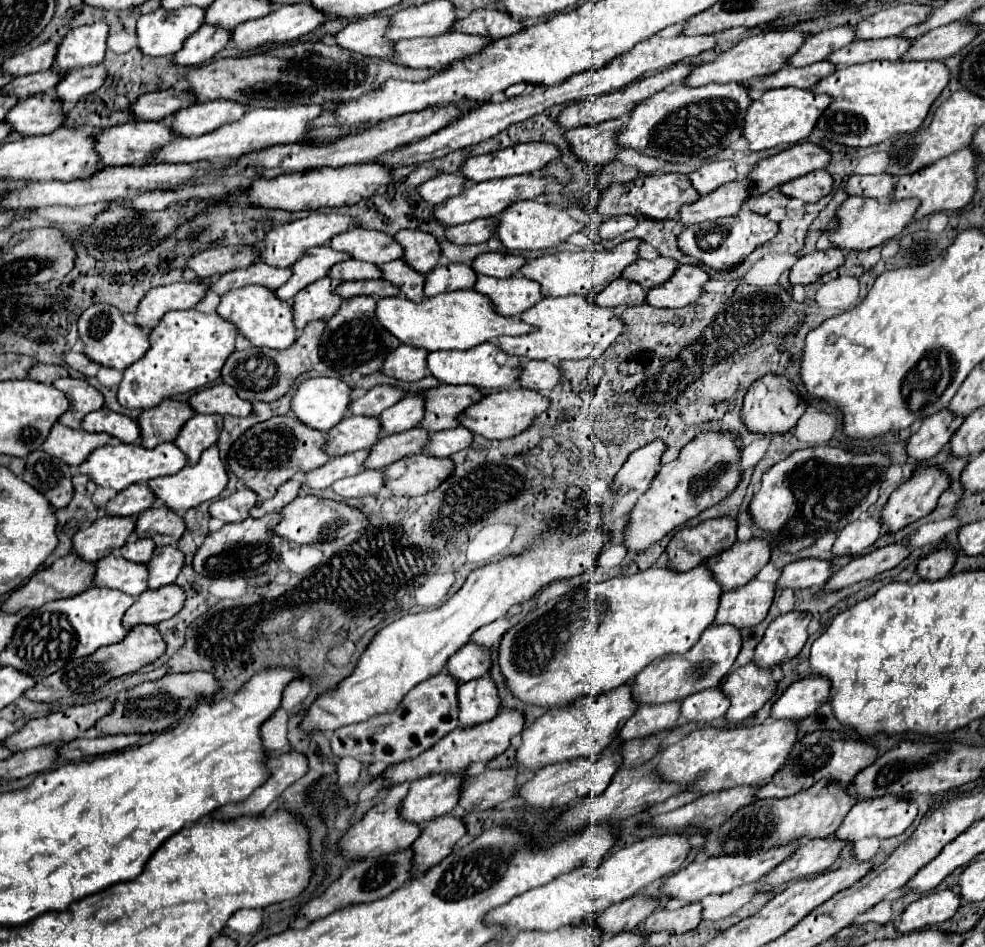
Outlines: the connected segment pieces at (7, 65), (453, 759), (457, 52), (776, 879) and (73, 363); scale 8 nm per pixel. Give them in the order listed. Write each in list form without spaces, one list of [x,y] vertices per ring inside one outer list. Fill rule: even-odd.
[[[47,40],[43,44],[39,44],[33,50],[27,50],[23,54],[15,54],[11,58],[7,58],[1,68],[11,72],[13,76],[23,76],[23,74],[31,74],[31,72],[41,72],[53,66],[53,58],[57,56],[57,42]]]
[[[505,708],[491,722],[483,722],[483,724],[477,724],[471,728],[457,728],[457,730],[449,732],[445,738],[441,738],[441,742],[437,742],[437,746],[429,748],[425,754],[419,754],[417,758],[407,760],[407,762],[393,764],[381,776],[391,780],[393,784],[403,784],[403,782],[419,780],[423,776],[441,774],[441,772],[459,774],[461,770],[467,770],[469,764],[473,764],[473,762],[489,762],[491,758],[503,754],[509,748],[509,740],[523,730],[523,724],[525,724],[523,712]]]
[[[441,34],[437,38],[413,38],[395,44],[389,62],[407,68],[443,68],[445,64],[475,54],[491,40],[469,34]]]
[[[835,834],[805,842],[787,862],[779,864],[775,870],[769,872],[767,882],[761,886],[761,890],[771,890],[773,886],[785,884],[789,880],[807,878],[807,876],[829,870],[847,844],[849,842],[837,840]]]
[[[73,350],[65,352],[65,354],[63,354],[63,360],[65,360],[67,366],[71,366],[73,370],[81,372],[81,374],[87,376],[87,378],[89,378],[89,376],[95,376],[97,370],[99,370],[99,366],[97,366],[95,362],[91,362],[87,356],[77,354],[77,352],[73,352]]]

